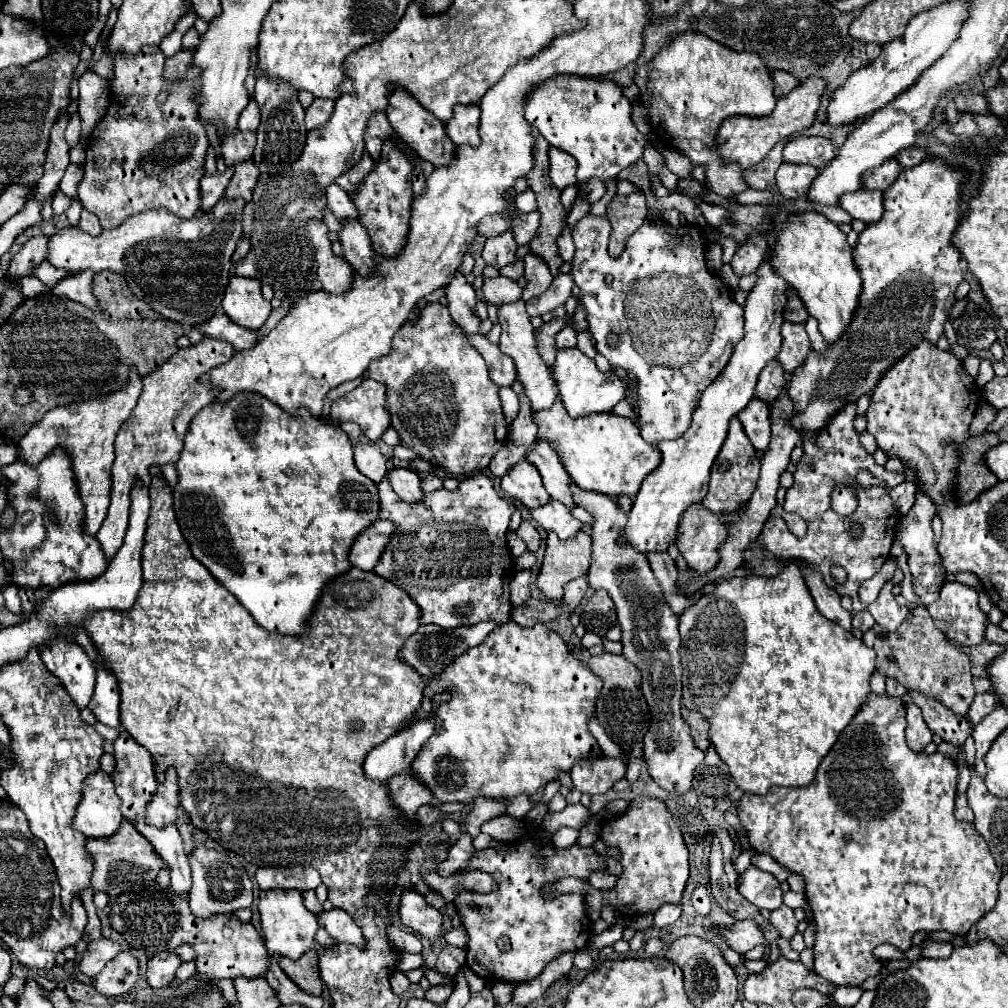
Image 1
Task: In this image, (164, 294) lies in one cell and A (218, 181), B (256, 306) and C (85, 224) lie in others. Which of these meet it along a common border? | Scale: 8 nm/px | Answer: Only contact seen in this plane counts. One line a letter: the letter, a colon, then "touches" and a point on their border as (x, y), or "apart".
A: touches (212, 206)
B: touches (224, 290)
C: touches (88, 232)

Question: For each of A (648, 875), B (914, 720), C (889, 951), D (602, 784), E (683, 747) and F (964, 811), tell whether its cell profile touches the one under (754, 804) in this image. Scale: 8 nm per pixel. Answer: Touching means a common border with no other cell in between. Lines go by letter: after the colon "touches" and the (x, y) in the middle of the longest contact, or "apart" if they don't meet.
A: apart
B: touches (905, 731)
C: touches (885, 943)
D: apart
E: apart
F: touches (954, 812)

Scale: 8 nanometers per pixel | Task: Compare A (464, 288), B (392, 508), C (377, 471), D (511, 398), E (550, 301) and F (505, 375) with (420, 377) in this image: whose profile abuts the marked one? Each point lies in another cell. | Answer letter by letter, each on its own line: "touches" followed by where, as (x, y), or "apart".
A: touches (455, 321)
B: touches (476, 473)
C: apart
D: touches (503, 410)
E: apart
F: touches (485, 363)

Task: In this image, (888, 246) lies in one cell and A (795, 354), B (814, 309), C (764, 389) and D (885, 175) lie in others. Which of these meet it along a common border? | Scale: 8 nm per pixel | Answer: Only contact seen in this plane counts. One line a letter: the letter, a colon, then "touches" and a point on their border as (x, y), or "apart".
A: touches (802, 364)
B: touches (858, 298)
C: touches (785, 385)
D: touches (893, 181)

